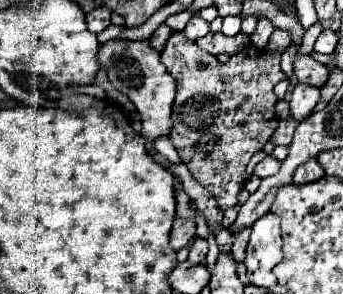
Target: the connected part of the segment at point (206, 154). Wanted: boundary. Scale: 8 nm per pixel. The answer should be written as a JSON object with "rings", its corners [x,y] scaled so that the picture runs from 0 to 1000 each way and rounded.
{"rings":[[[513,112],[490,133],[472,173],[472,214],[513,269],[496,452],[501,493],[554,575],[560,602],[624,663],[636,711],[659,718],[694,690],[694,656],[711,636],[717,561],[729,534],[770,500],[810,425],[799,384],[799,357],[810,344],[799,323],[799,289],[828,269],[828,248],[816,241],[816,187],[793,187],[776,167],[706,167],[706,180],[682,180],[665,214],[636,214],[624,187],[577,167],[577,153],[566,139],[548,139],[531,112]]]}

